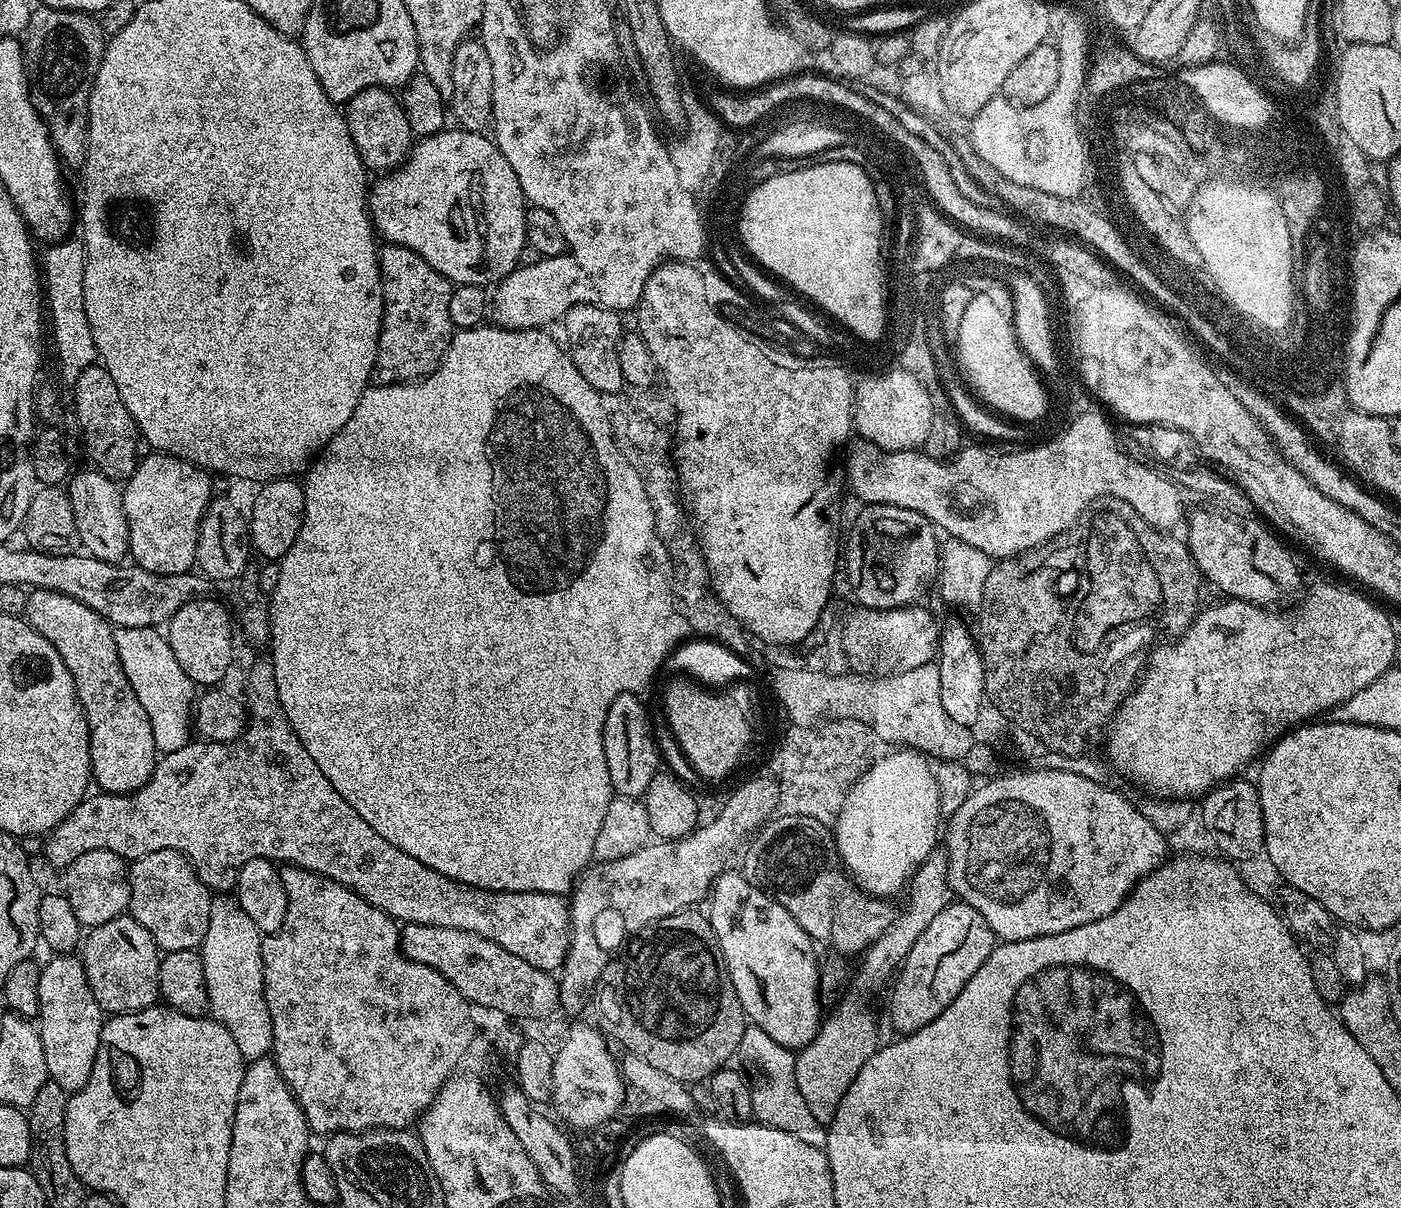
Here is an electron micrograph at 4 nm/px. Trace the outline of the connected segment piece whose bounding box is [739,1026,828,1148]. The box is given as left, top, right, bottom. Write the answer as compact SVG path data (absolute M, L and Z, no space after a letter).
M755 1026L745 1027L740 1043L739 1055L745 1056L756 1067L756 1080L752 1084L752 1115L757 1121L771 1128L786 1130L786 1134L794 1134L794 1138L802 1138L802 1142L810 1142L810 1146L824 1148L828 1143L828 1130L810 1114L802 1093L798 1090L795 1077L797 1053L793 1049L782 1046L766 1034L766 1030Z

